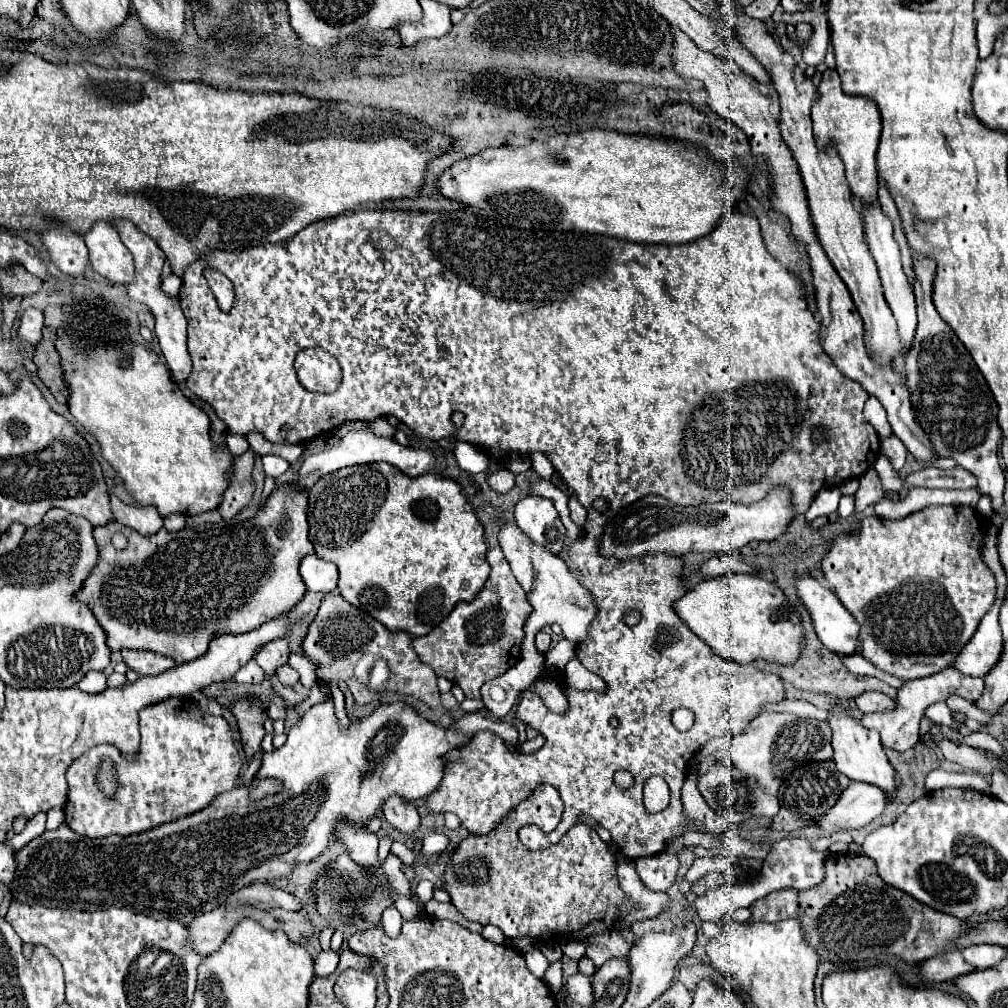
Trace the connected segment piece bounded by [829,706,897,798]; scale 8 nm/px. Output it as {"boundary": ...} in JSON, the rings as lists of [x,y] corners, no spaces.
{"boundary":[[[833,706],[831,708],[831,718],[829,718],[829,726],[833,730],[833,750],[835,750],[835,764],[837,770],[841,774],[845,774],[851,780],[857,782],[867,782],[873,784],[877,788],[881,788],[885,792],[887,798],[893,798],[897,792],[897,774],[893,770],[893,766],[887,760],[887,754],[879,742],[877,730],[871,728],[863,728],[861,722],[853,720],[845,708],[841,706]]]}

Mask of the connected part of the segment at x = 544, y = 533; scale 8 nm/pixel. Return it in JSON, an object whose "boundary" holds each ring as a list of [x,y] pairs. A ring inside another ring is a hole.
{"boundary":[[[527,496],[515,506],[515,522],[525,534],[553,554],[559,554],[565,540],[565,526],[553,506],[553,500],[543,496]]]}

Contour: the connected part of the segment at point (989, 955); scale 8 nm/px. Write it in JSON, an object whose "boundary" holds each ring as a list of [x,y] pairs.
{"boundary":[[[977,944],[977,946],[967,946],[961,950],[965,960],[969,964],[975,964],[977,970],[985,970],[1005,958],[1005,948],[995,946],[995,944]]]}

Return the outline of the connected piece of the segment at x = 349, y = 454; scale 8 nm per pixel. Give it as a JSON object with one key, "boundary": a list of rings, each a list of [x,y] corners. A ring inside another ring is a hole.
{"boundary":[[[351,430],[347,432],[345,436],[341,436],[339,444],[329,448],[329,450],[323,450],[321,454],[313,454],[309,458],[303,460],[303,466],[301,466],[301,478],[295,482],[297,486],[305,488],[305,490],[311,490],[311,486],[325,474],[329,472],[335,472],[339,468],[345,468],[345,466],[353,466],[353,464],[369,464],[369,462],[389,462],[393,466],[397,466],[403,474],[407,476],[419,476],[419,474],[425,474],[433,468],[435,464],[435,456],[425,450],[425,448],[411,448],[411,446],[403,446],[399,442],[395,442],[393,438],[381,438],[381,436],[375,436],[373,432],[369,430]]]}

